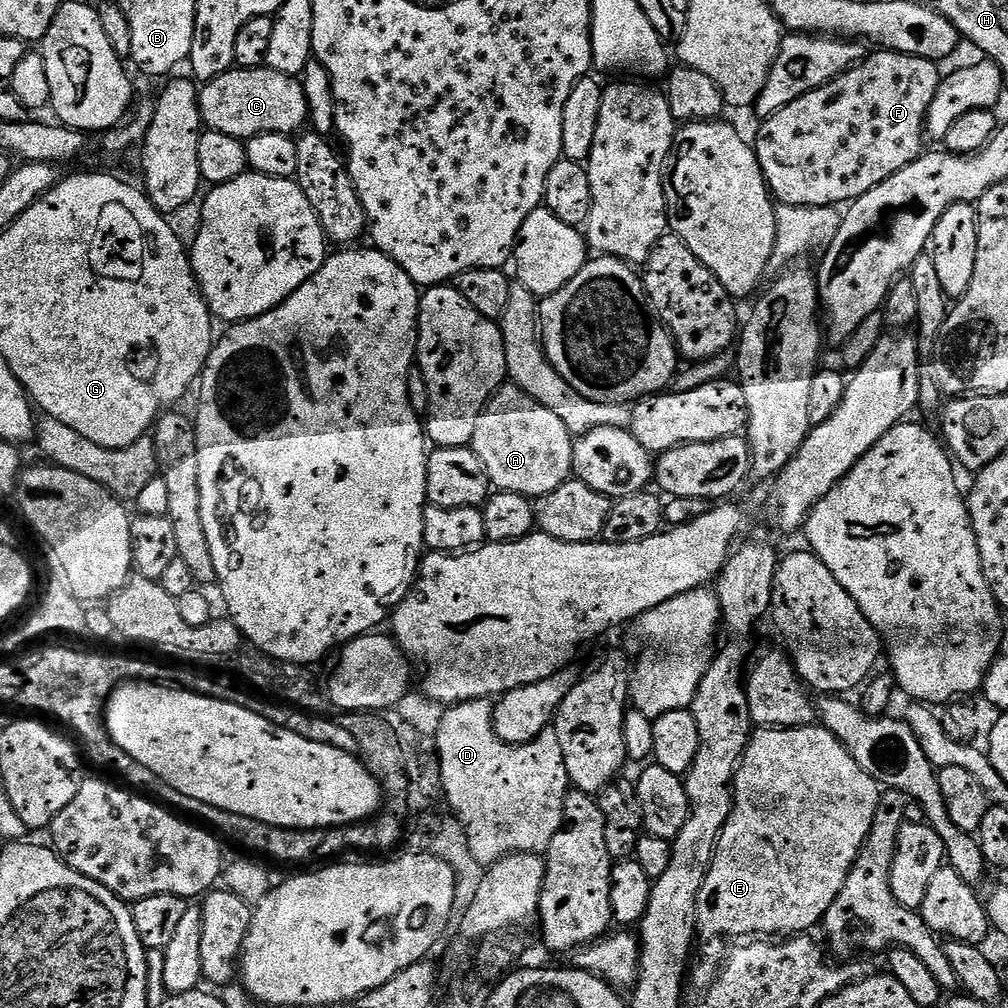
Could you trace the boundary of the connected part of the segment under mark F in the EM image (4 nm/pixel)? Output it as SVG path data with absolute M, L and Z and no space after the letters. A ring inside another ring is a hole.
M876 50L873 56L872 53L865 55L860 63L852 65L852 67L845 70L841 76L835 76L830 82L823 84L821 88L816 88L812 92L802 94L802 98L790 102L790 106L782 106L782 110L778 110L772 116L767 117L767 119L761 123L764 125L761 126L760 133L757 134L756 140L754 139L754 147L760 168L764 171L764 180L768 184L769 192L772 193L773 197L775 197L779 203L789 204L790 206L806 206L807 208L844 206L858 199L862 194L874 190L874 186L886 182L886 178L898 174L898 170L910 166L910 162L917 160L926 148L924 140L926 141L928 111L930 110L930 104L934 102L934 96L938 94L940 81L942 79L942 72L939 72L936 68L939 67L937 67L933 61L927 60L926 58L907 56L901 52Z

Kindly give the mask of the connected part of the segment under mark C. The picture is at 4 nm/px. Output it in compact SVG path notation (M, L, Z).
M267 66L233 67L199 89L200 112L211 131L230 134L245 142L267 132L292 136L299 133L308 120L308 96L300 82L297 77L287 76Z

